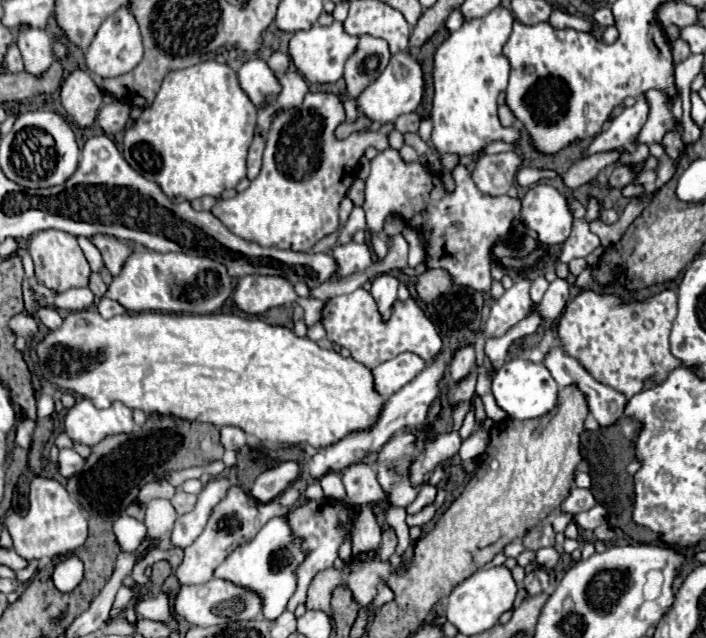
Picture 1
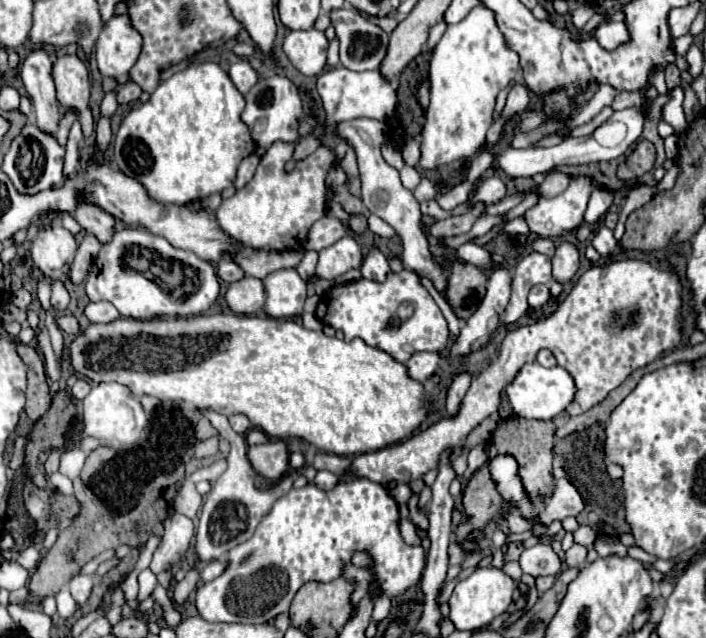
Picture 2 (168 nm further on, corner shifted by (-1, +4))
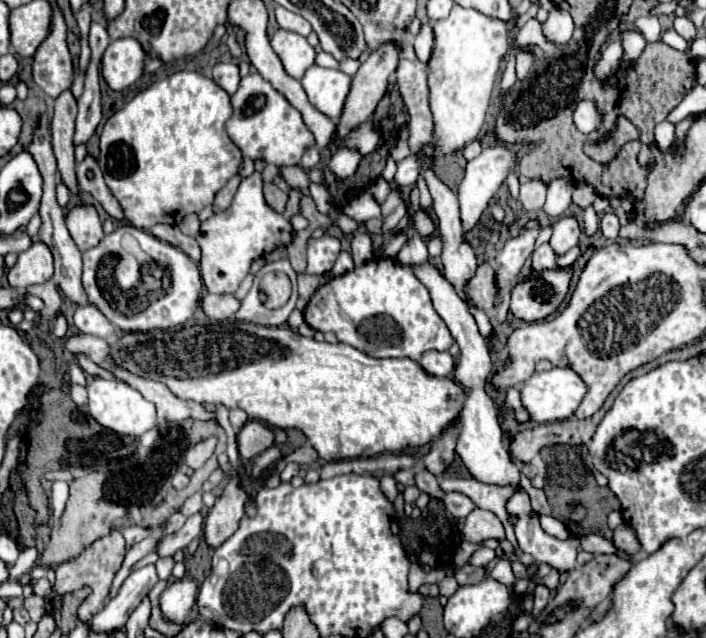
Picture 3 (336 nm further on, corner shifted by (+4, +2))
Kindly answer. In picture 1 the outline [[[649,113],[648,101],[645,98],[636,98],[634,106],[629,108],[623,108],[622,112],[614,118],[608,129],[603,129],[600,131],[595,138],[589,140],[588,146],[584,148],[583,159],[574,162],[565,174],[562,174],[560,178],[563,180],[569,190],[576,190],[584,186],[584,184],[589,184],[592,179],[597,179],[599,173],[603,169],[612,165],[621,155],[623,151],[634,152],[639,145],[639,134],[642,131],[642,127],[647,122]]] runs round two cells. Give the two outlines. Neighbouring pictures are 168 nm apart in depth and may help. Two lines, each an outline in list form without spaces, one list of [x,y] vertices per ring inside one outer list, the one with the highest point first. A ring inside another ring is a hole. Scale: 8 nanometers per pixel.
[[[636,98],[634,106],[624,107],[611,121],[608,129],[603,129],[589,140],[583,157],[610,151],[634,152],[639,145],[639,134],[647,122],[648,113],[648,101],[645,98]]]
[[[610,151],[602,152],[588,158],[583,158],[574,162],[565,174],[562,174],[560,178],[563,180],[569,190],[576,190],[584,186],[584,184],[589,184],[592,179],[597,179],[599,173],[603,169],[612,165],[621,155],[621,151]]]

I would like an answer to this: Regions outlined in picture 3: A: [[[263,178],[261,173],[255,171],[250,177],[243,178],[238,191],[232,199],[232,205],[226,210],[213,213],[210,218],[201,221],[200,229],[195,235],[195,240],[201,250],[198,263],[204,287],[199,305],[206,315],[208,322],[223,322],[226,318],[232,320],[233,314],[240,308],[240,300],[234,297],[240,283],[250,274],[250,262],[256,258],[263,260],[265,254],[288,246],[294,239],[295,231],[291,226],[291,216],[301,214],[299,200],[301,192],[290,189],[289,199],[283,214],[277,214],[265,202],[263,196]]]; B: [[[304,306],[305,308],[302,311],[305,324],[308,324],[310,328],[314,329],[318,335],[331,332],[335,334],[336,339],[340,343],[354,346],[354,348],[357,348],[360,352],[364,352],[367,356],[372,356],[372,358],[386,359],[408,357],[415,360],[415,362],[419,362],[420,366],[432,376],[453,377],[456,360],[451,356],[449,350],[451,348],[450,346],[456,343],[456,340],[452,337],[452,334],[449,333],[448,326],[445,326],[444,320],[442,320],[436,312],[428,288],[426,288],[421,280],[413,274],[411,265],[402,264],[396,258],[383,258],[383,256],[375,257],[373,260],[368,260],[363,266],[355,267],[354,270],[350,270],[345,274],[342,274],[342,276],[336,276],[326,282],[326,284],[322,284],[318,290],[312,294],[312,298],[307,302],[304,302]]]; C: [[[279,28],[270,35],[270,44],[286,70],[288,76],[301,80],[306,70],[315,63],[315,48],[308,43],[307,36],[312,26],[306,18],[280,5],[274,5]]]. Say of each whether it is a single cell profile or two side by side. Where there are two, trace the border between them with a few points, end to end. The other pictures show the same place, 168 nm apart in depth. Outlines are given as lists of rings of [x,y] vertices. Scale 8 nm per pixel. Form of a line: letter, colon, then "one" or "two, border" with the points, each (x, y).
A: two, border (204, 290), (206, 289), (214, 293), (232, 294)
B: two, border (448, 351), (429, 349), (421, 356), (419, 361)
C: two, border (279, 28), (294, 31), (306, 37)

